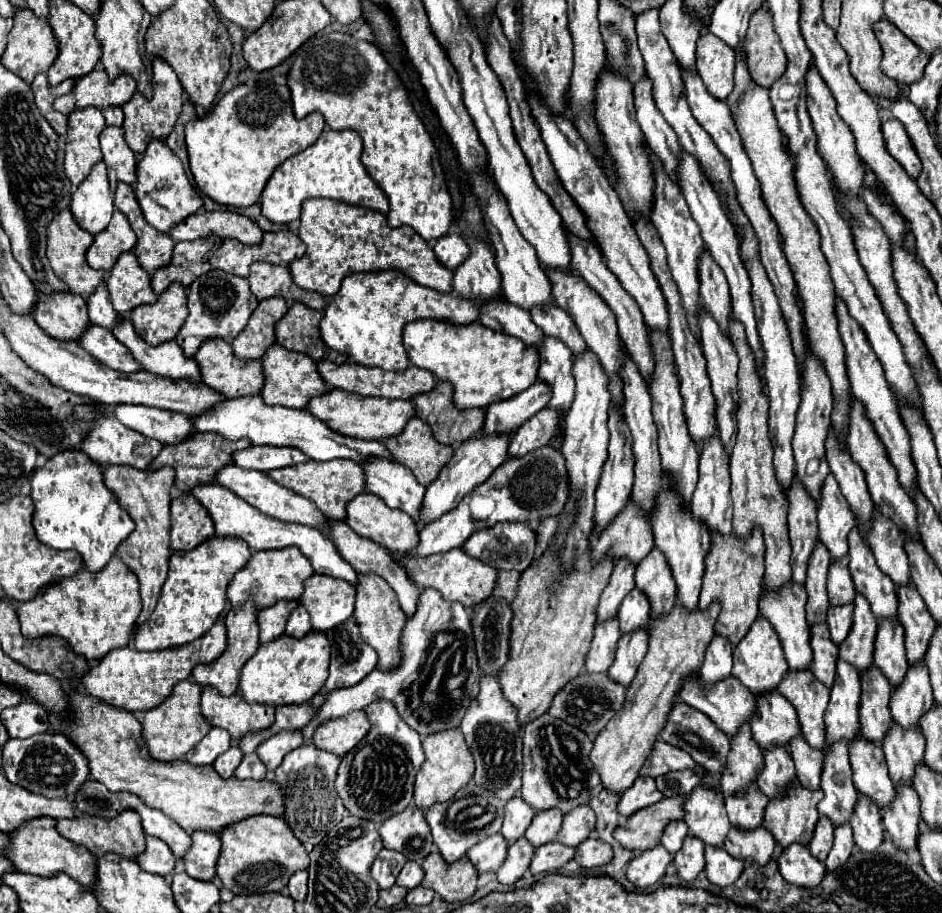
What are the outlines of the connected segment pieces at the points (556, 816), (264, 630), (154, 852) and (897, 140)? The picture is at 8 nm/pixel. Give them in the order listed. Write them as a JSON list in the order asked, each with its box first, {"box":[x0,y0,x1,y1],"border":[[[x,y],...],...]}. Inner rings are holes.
[{"box":[525,809,563,847],"border":[[[549,809],[543,813],[537,813],[525,833],[525,839],[529,839],[529,843],[533,847],[541,847],[545,843],[551,843],[557,839],[557,831],[561,829],[561,821],[563,821],[563,813]]]},{"box":[259,601,299,643],"border":[[[277,601],[275,605],[259,611],[259,639],[267,643],[285,633],[285,623],[299,601]]]},{"box":[137,835,175,875],"border":[[[147,835],[145,841],[147,841],[145,851],[137,853],[137,863],[143,867],[143,871],[157,873],[157,875],[165,875],[165,873],[173,871],[175,857],[169,851],[167,843],[163,843],[161,839],[151,837],[151,835]]]},{"box":[883,119,921,179],"border":[[[897,119],[885,121],[883,123],[883,137],[885,137],[887,151],[901,163],[901,167],[907,171],[909,177],[917,179],[921,175],[921,159],[913,147],[905,127]]]}]

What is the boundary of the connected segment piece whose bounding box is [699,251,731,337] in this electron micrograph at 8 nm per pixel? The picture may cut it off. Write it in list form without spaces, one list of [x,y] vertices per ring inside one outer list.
[[[705,251],[701,255],[701,267],[699,267],[699,279],[701,279],[701,301],[703,307],[713,315],[717,325],[721,327],[723,335],[729,337],[729,319],[731,319],[731,297],[729,297],[729,285],[727,279],[711,259],[711,255]]]

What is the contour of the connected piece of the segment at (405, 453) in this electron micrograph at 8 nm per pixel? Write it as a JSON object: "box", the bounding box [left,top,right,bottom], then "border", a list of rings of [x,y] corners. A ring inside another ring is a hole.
{"box":[385,417,453,485],"border":[[[413,417],[405,429],[385,441],[393,459],[415,475],[421,485],[429,485],[441,471],[441,467],[453,457],[453,449],[433,439],[433,433],[425,421]]]}

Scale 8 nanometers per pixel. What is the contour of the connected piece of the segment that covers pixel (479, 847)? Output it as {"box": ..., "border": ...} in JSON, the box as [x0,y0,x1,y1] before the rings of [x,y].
{"box":[467,833,507,873],"border":[[[499,833],[489,835],[487,839],[471,847],[467,851],[467,857],[479,873],[495,873],[507,857],[507,841]]]}

